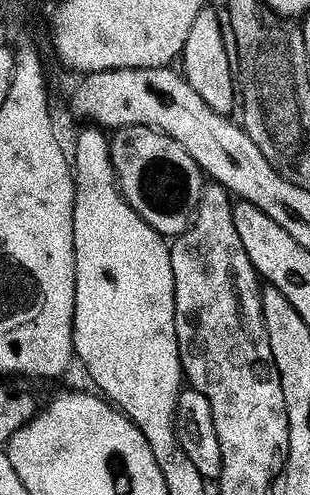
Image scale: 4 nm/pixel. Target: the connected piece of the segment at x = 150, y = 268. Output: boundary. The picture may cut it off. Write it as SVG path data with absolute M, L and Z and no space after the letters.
M94 125L84 126L84 131L75 139L75 155L73 151L73 174L75 177L75 204L73 205L73 243L75 245L75 308L73 309L73 345L75 359L83 362L87 375L100 387L98 390L114 406L120 408L127 418L132 419L141 429L145 441L149 441L149 449L153 449L153 457L157 461L157 469L161 469L161 477L167 475L195 475L197 465L189 461L183 452L180 432L175 432L175 419L179 406L179 393L185 383L183 366L179 360L179 346L175 332L175 294L173 293L173 269L171 268L171 248L168 240L159 235L152 227L123 200L115 181L115 170L111 164L111 148L109 139L100 128Z

